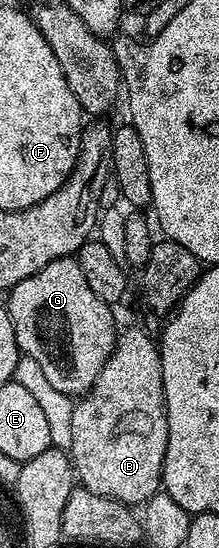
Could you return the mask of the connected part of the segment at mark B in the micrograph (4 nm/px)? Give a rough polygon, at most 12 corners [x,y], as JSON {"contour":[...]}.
{"contour":[[122,328],[76,398],[80,488],[130,507],[162,488],[161,350]]}

